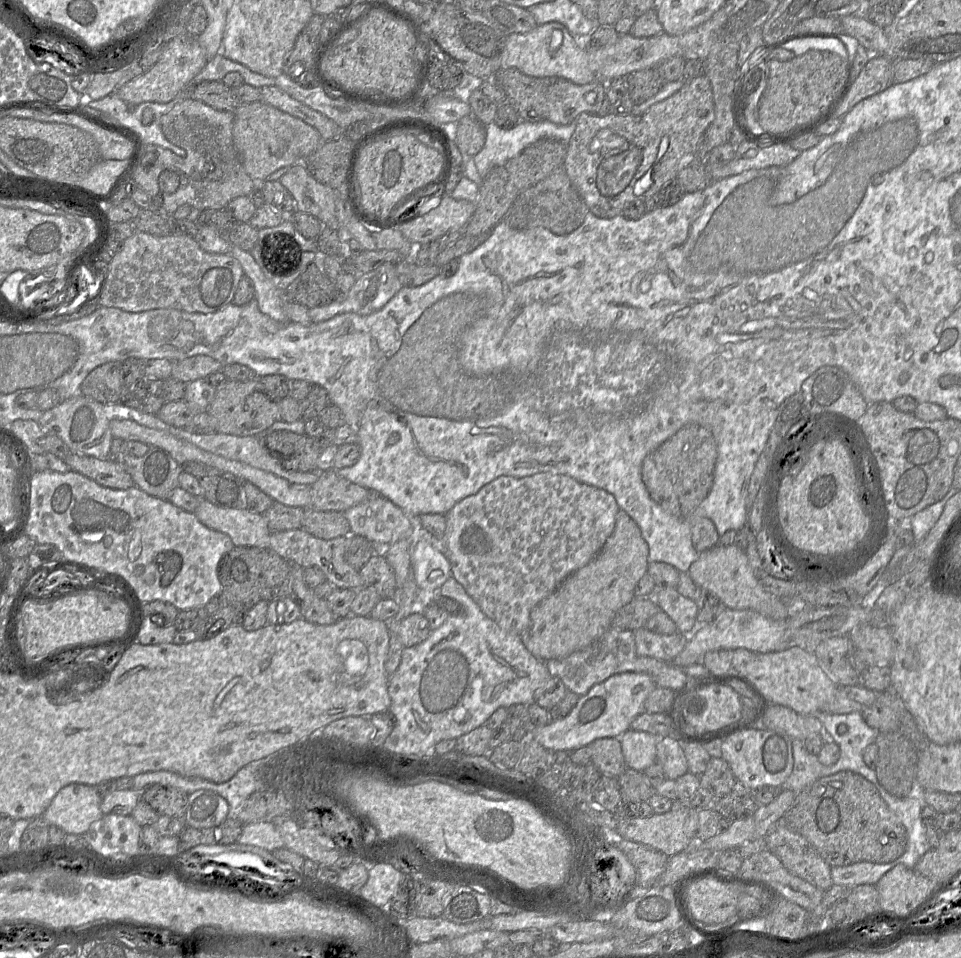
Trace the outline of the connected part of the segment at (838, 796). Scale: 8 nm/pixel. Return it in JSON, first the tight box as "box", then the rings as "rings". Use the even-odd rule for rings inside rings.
{"box":[782,771,908,867],"rings":[[[839,771],[816,780],[796,795],[794,804],[782,822],[804,837],[831,867],[861,861],[892,862],[904,854],[908,842],[905,826],[882,799],[876,785],[853,771]]]}

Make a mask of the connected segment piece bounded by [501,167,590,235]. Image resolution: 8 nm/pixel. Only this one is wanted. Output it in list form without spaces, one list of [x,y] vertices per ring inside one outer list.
[[[562,167],[543,181],[522,192],[501,221],[515,230],[543,227],[556,235],[566,235],[581,226],[589,211]]]

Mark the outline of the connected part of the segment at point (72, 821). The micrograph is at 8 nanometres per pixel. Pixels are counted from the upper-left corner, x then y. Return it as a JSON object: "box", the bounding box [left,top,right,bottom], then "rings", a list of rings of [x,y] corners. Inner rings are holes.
{"box":[41,783,102,835],"rings":[[[71,783],[58,791],[41,817],[66,834],[83,835],[93,822],[102,818],[101,803],[102,796],[96,787]]]}

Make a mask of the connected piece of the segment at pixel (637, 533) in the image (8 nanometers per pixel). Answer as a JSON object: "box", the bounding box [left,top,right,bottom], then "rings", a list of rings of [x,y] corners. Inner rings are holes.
{"box":[520,509,649,661],"rings":[[[620,509],[615,529],[597,556],[533,608],[530,624],[520,635],[522,642],[542,661],[564,658],[591,646],[611,628],[616,613],[635,598],[635,588],[647,574],[648,565],[649,547],[641,529]]]}

